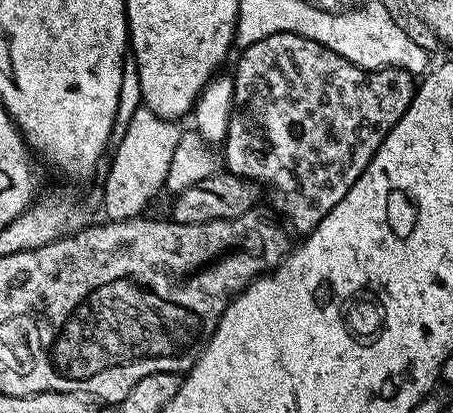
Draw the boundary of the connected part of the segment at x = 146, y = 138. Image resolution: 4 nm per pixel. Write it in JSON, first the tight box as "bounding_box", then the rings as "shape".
{"bounding_box":[100,107,184,221],"shape":[[[141,107],[137,109],[134,115],[132,115],[131,122],[128,123],[128,129],[124,133],[124,137],[120,139],[118,144],[115,144],[112,149],[112,153],[114,150],[114,158],[110,161],[110,170],[106,173],[106,182],[102,185],[102,201],[100,197],[100,207],[102,203],[102,209],[106,212],[105,216],[109,218],[111,221],[127,221],[128,219],[132,219],[133,217],[143,216],[147,211],[146,208],[150,205],[150,200],[153,199],[154,196],[159,192],[160,194],[166,188],[166,179],[168,177],[168,166],[172,163],[172,154],[176,152],[176,143],[180,143],[180,139],[182,138],[184,129],[183,126],[180,127],[178,121],[169,121],[166,117],[161,117],[160,115],[156,115],[156,111],[152,111],[151,109],[147,109],[145,107]]]}

